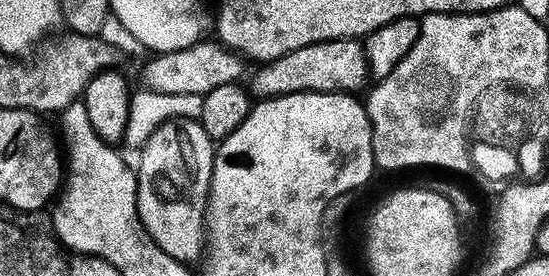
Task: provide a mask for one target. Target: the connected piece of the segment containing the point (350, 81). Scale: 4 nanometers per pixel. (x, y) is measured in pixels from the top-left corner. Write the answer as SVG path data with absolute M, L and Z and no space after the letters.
M339 38L306 44L306 48L294 48L294 52L286 52L286 56L278 56L255 68L257 70L252 74L250 94L256 100L276 98L279 94L306 92L355 95L360 92L356 90L363 91L370 82L364 43L359 38Z

